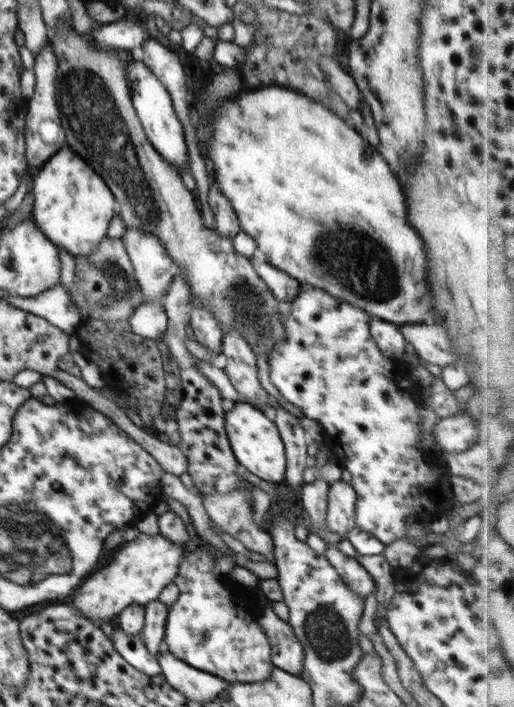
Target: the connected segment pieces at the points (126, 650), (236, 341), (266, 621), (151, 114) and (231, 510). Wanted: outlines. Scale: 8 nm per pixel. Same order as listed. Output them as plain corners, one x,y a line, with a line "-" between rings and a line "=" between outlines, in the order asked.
115,622
111,624
114,626
111,640
112,644
128,664
131,664
136,670
150,676
157,675
161,672
158,658
150,656
140,634
128,635
=
232,327
232,331
225,334
220,353
226,356
224,372
237,390
240,400
254,406
272,406
269,394
258,380
256,356
238,329
=
272,604
264,606
258,623
272,645
273,665
284,672
300,677
304,666
304,647
296,638
292,627
272,611
=
136,47
130,50
132,59
128,59
126,70
128,70
128,80
130,80
130,92
132,92
132,102
136,114
140,119
144,132
148,140
154,145
154,149
181,172
188,166
188,148
185,140
185,130
180,120
178,120
173,100
166,87
162,85
160,79
150,71
143,61
143,50
=
242,490
203,495
202,502
209,518
221,530
240,540
245,548
274,560
272,536
261,530
252,519
252,507

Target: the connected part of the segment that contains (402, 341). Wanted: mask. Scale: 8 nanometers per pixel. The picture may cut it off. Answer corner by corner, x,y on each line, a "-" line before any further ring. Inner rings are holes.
374,318
368,326
383,356
401,361
407,341
399,325

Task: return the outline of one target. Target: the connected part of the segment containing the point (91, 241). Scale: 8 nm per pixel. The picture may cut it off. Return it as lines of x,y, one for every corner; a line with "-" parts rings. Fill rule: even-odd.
66,144
62,146
58,154
54,154
34,175
31,190
34,195
33,220
48,240
73,257
90,255
98,249
107,236
109,223
115,216
118,205
104,180
81,156
76,156
70,148
66,148

